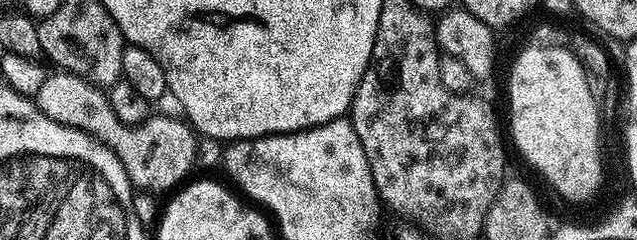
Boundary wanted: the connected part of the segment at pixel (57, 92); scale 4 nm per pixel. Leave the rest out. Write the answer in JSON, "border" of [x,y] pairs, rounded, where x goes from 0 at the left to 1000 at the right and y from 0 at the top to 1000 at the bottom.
{"border":[[[75,304],[71,350],[64,350],[64,383],[58,383],[52,421],[66,475],[77,483],[77,500],[89,500],[89,517],[102,517],[146,567],[177,638],[187,625],[185,642],[193,642],[187,679],[192,688],[199,675],[196,717],[206,708],[201,750],[212,742],[207,779],[224,758],[220,796],[228,800],[234,775],[254,775],[259,800],[273,796],[289,754],[286,742],[309,692],[309,558],[286,488],[262,488],[245,471],[214,525],[196,517],[184,500],[166,388],[149,346],[119,308]]]}

